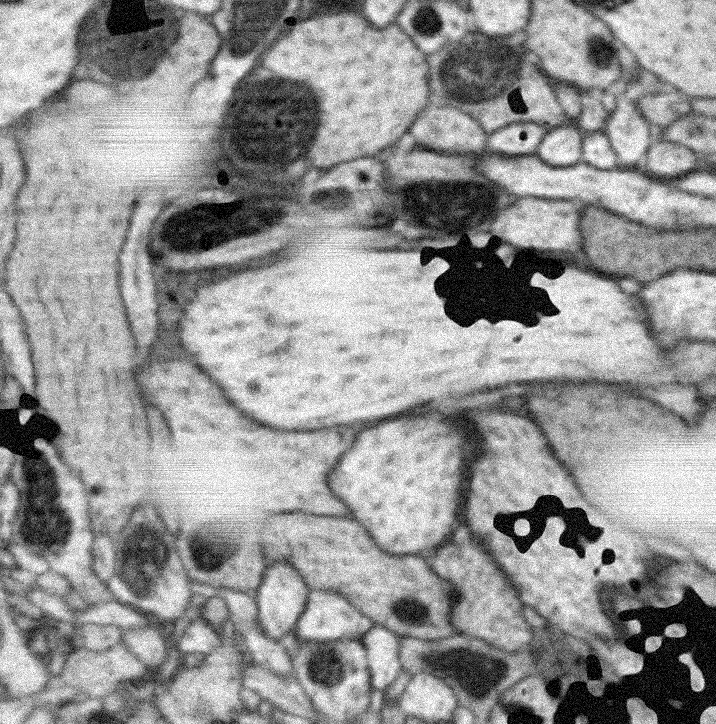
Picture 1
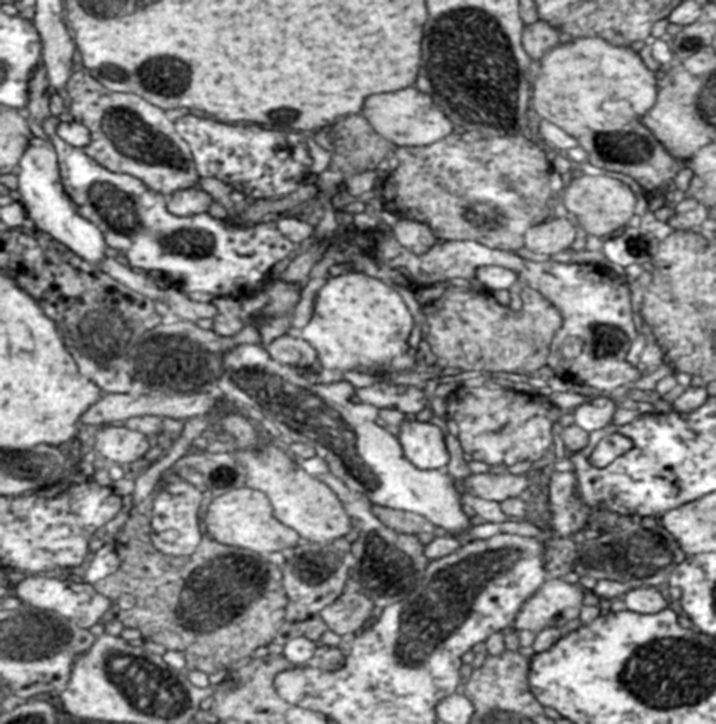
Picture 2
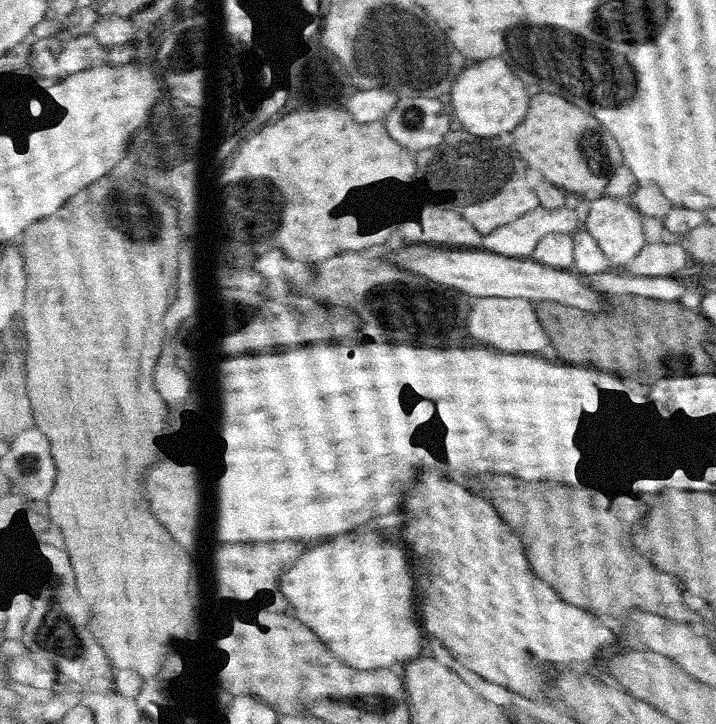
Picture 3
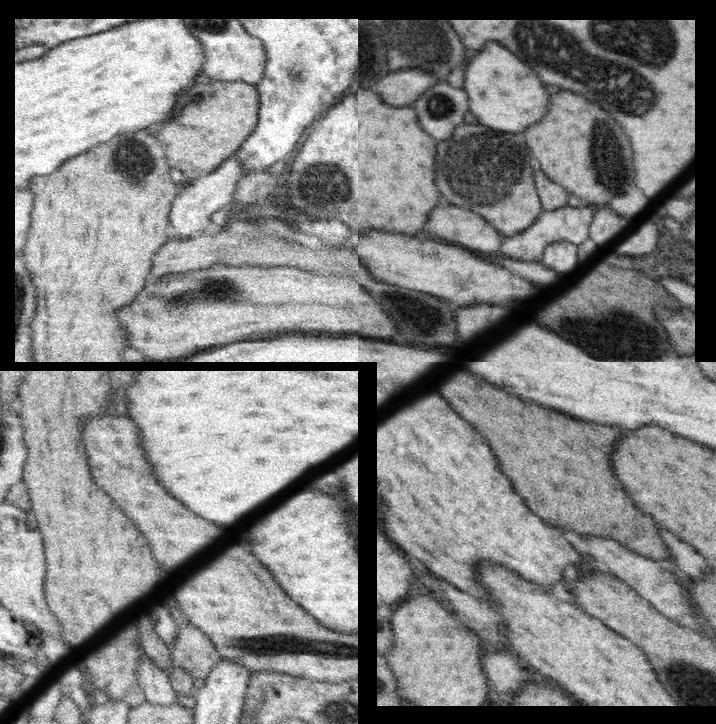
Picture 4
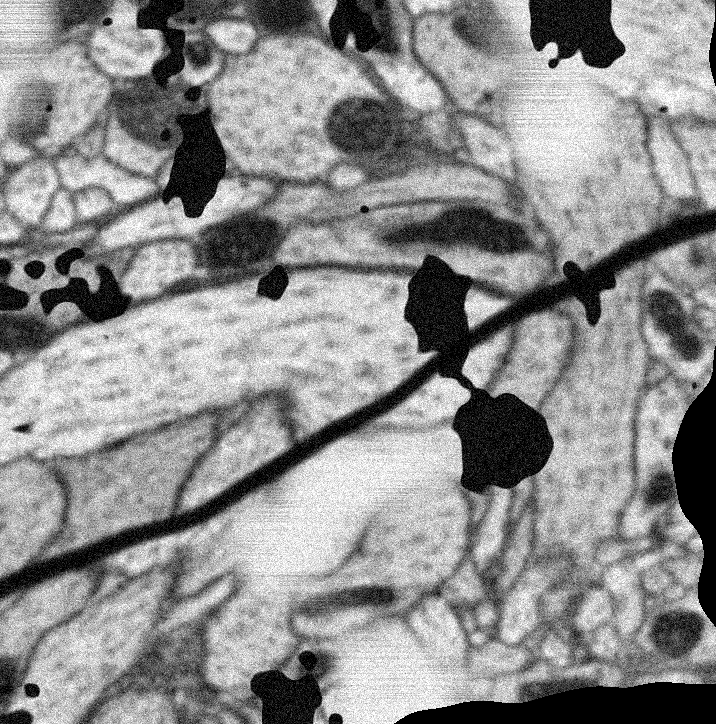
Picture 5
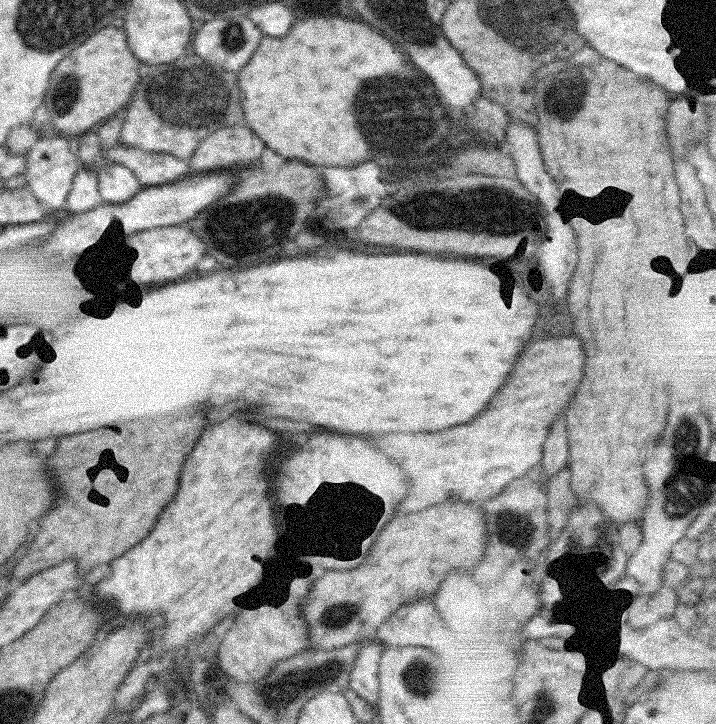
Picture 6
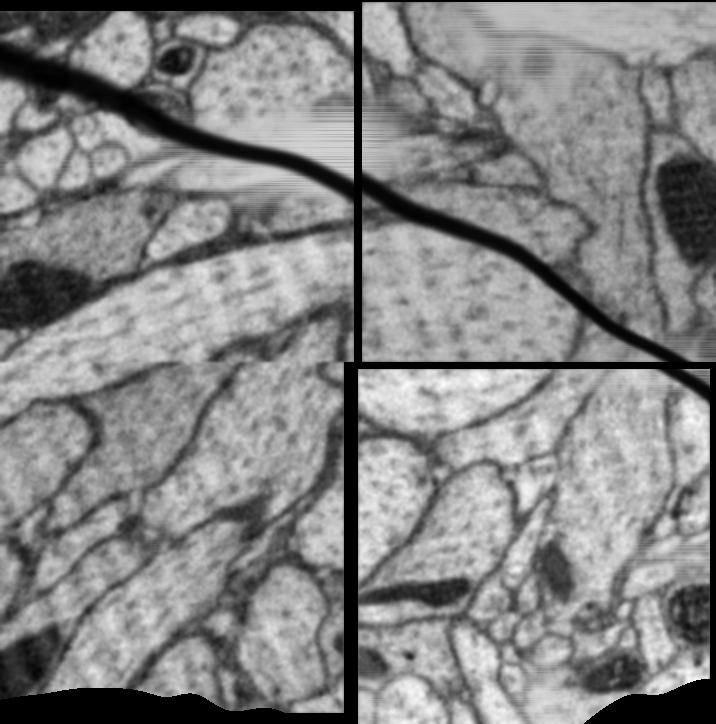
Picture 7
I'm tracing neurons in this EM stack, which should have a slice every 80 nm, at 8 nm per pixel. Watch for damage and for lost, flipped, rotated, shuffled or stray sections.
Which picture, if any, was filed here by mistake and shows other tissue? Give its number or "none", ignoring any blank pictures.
2

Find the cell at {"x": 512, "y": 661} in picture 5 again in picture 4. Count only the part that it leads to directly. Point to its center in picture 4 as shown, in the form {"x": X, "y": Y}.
{"x": 148, "y": 719}

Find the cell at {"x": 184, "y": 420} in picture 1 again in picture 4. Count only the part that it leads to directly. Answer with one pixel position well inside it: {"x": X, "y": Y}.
{"x": 186, "y": 545}

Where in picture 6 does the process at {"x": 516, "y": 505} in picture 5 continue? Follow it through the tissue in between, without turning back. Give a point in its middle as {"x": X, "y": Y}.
{"x": 554, "y": 454}

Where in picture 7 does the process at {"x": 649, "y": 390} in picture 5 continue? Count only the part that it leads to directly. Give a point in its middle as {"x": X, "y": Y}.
{"x": 694, "y": 441}

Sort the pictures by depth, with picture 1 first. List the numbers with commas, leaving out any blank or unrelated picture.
1, 6, 3, 5, 4, 7

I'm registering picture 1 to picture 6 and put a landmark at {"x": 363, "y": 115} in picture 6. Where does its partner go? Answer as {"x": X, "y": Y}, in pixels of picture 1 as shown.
{"x": 311, "y": 112}

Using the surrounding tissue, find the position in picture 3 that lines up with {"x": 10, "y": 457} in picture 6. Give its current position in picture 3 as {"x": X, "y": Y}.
{"x": 698, "y": 507}

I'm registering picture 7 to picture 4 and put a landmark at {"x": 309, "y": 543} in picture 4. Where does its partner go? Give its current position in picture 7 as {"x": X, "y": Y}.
{"x": 368, "y": 489}

